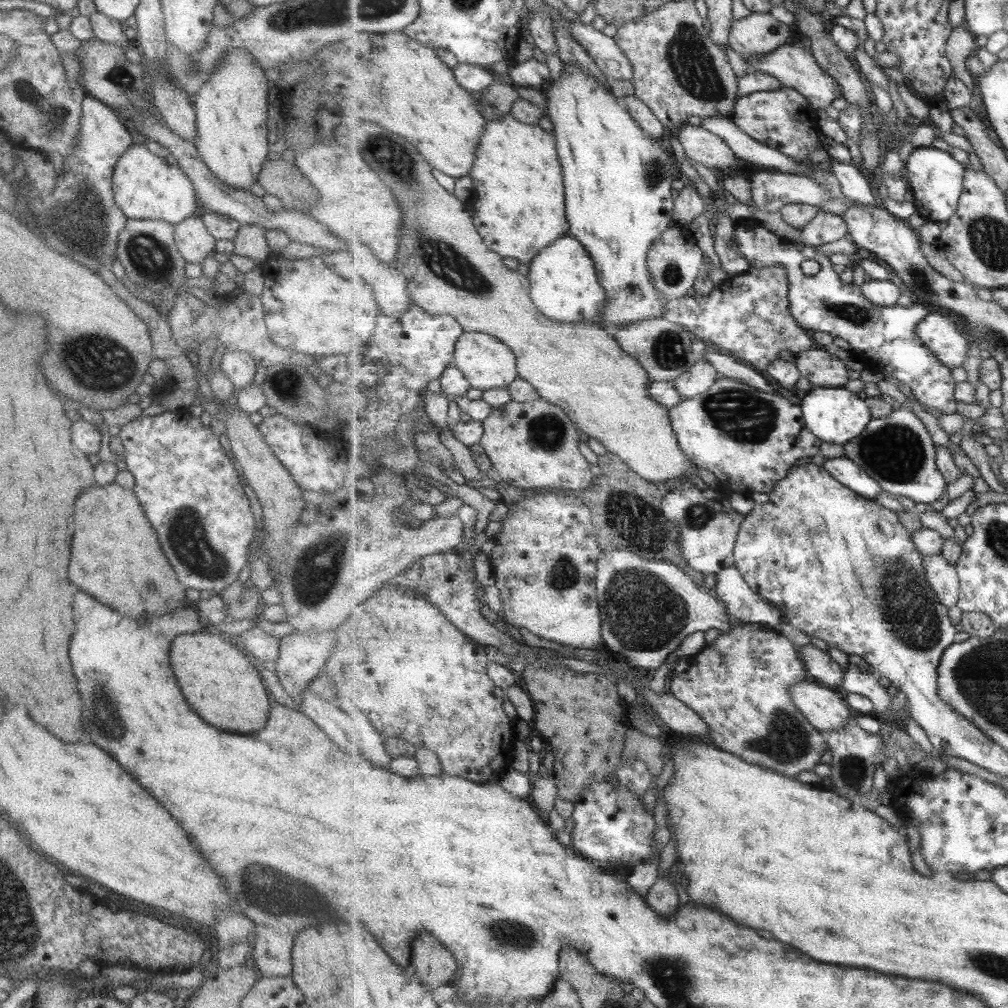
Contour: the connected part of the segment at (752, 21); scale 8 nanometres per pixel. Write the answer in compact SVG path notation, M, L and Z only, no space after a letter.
M752 12L734 20L730 47L744 60L749 57L768 57L794 38L790 27L771 13Z

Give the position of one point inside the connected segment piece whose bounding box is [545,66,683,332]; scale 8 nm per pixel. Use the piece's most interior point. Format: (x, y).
(621, 183)

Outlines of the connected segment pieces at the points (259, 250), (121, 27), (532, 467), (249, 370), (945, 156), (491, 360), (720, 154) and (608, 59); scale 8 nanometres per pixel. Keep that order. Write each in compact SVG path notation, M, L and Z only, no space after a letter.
M241 225L234 238L234 254L250 257L262 266L272 253L266 242L266 229L260 225Z
M98 10L88 15L88 19L90 19L96 40L121 47L124 50L136 45L135 42L128 40L124 33L126 23L110 18Z
M544 398L536 401L512 401L503 407L495 407L494 412L485 420L485 435L481 444L493 460L494 473L499 479L522 489L568 488L584 490L595 480L592 464L582 454L580 448L580 428L570 418L565 408Z
M244 350L225 352L220 365L226 376L232 381L236 392L254 384L258 366L250 353Z
M930 146L916 148L909 157L907 169L909 183L914 190L914 204L919 213L934 223L952 219L958 212L965 191L967 167L960 160L956 160L956 156L950 151Z
M465 332L457 346L457 366L468 377L474 388L486 392L492 389L508 389L520 376L519 360L513 348L497 336L485 332Z
M687 125L678 132L688 156L710 170L719 169L726 174L737 174L738 155L720 135L708 127Z
M574 21L569 26L569 32L587 49L609 78L630 82L634 80L634 66L614 37L610 38L593 25L586 25L582 21Z

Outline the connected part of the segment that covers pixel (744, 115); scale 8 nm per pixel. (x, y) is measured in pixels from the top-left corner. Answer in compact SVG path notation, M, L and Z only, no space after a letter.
M789 86L776 91L756 92L750 96L740 97L733 118L744 132L758 142L781 150L800 162L806 163L811 153L819 148L826 148L822 144L818 111L812 108L809 98L804 93Z

